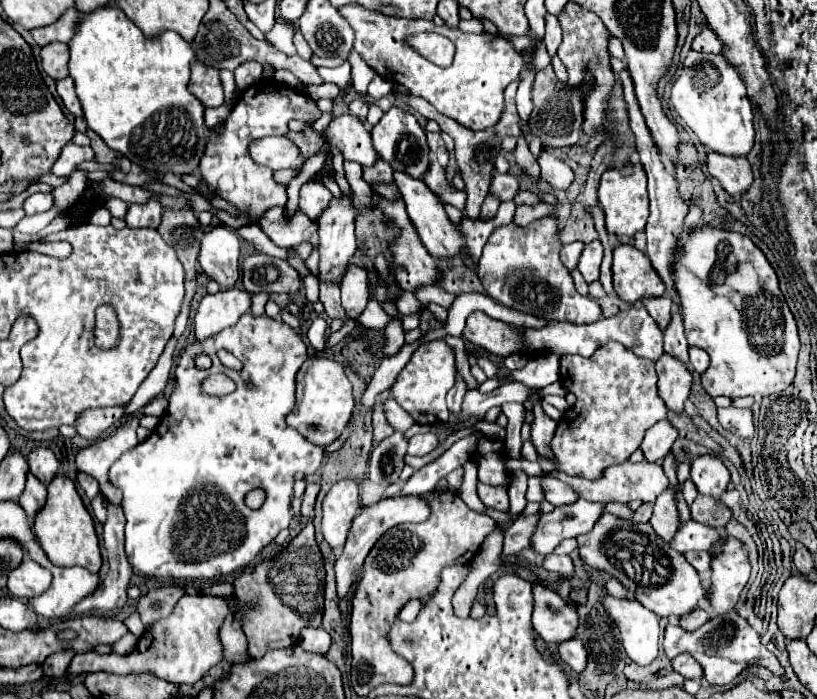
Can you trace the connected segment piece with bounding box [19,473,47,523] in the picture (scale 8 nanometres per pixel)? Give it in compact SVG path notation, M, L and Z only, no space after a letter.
M27 473L27 485L25 485L25 491L19 497L19 505L25 509L31 523L33 523L39 507L45 503L45 497L47 497L45 485L33 473Z

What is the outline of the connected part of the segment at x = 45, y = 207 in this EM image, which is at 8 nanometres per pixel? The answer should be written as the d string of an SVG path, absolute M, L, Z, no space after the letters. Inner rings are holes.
M35 193L25 201L23 209L27 215L35 215L35 213L49 211L53 205L55 205L55 197L51 193Z

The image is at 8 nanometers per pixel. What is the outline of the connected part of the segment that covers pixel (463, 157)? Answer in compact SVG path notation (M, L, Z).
M393 91L395 97L403 99L409 107L413 107L415 111L419 111L423 117L427 119L435 119L439 123L439 127L449 133L453 139L455 139L455 159L457 159L457 167L459 167L459 173L465 181L465 193L467 193L467 203L465 203L465 215L469 219L477 219L479 217L479 207L487 195L487 187L491 183L491 175L493 175L493 161L497 157L497 145L501 145L501 141L497 139L497 135L491 131L491 129L485 129L485 131L471 131L463 125L459 125L457 121L441 115L431 103L427 103L425 99L421 97L415 97L415 95L405 95L401 91Z

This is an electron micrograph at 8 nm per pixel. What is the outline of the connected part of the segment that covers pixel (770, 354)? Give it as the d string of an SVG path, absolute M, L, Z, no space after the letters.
M701 227L683 243L683 255L675 261L675 287L683 305L683 323L689 345L705 349L711 357L709 369L701 375L703 389L711 397L727 395L731 399L745 395L767 397L787 389L795 379L799 335L793 313L779 289L777 275L765 255L749 237L727 229Z

